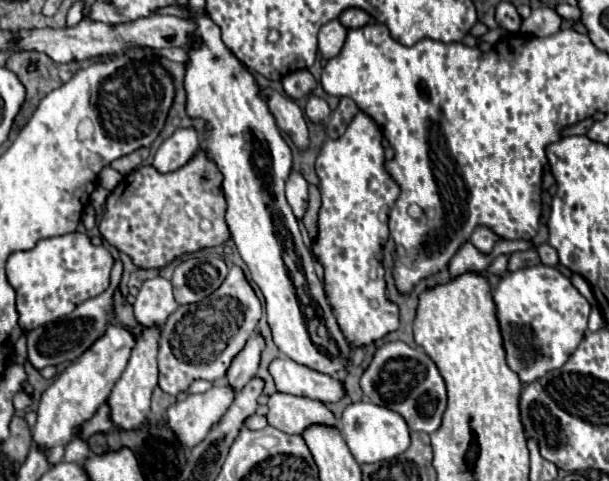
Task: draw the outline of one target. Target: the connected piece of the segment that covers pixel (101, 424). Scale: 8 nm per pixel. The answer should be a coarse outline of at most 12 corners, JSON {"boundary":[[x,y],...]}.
{"boundary":[[109,406],[83,424],[81,438],[87,442],[93,434],[113,430]]}

